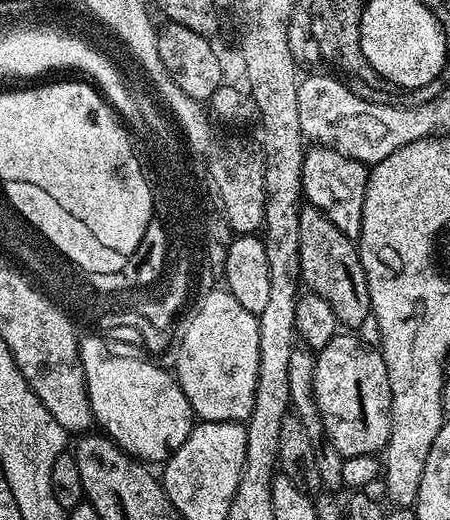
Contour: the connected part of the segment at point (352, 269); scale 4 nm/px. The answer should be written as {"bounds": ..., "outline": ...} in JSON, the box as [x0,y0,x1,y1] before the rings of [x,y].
{"bounds":[299,205,373,328],"outline":[[[302,205],[299,212],[299,260],[304,289],[310,294],[323,296],[335,311],[338,323],[345,328],[361,326],[371,318],[373,305],[367,288],[367,276],[363,272],[361,255],[354,239],[343,236],[319,208]]]}

